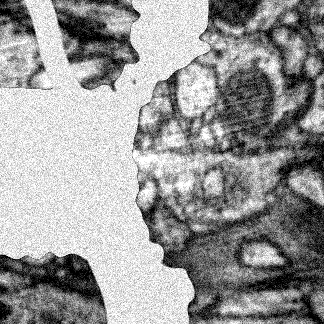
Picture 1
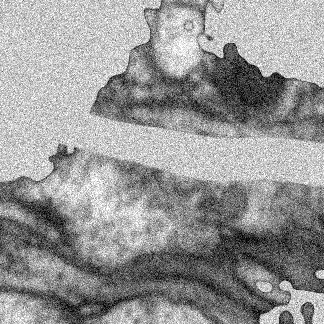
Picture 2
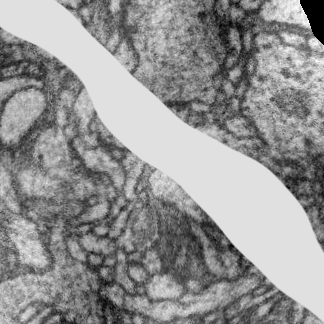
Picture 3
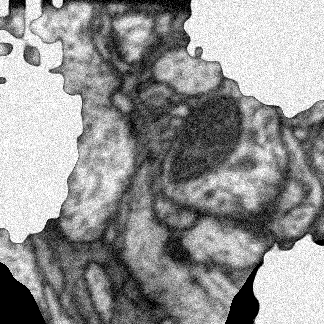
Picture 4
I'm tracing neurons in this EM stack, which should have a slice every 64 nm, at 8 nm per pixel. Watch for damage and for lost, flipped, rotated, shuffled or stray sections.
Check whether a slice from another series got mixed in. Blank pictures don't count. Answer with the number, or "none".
3

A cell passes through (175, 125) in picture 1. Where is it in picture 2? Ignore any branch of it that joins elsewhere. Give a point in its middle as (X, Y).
(134, 62)

